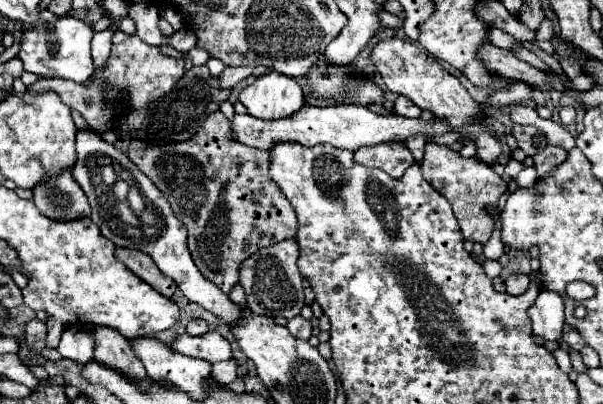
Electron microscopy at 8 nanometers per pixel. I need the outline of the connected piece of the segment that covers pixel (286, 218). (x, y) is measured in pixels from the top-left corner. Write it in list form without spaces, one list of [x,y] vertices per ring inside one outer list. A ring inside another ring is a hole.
[[[216,111],[216,137],[214,139],[188,139],[170,143],[148,143],[140,137],[122,137],[116,143],[160,189],[160,193],[172,205],[172,211],[180,223],[188,229],[188,249],[200,273],[214,281],[226,295],[232,285],[238,283],[238,269],[256,249],[274,245],[276,241],[296,235],[296,213],[290,201],[280,193],[278,185],[268,177],[268,151],[242,145],[232,137],[230,121]]]

